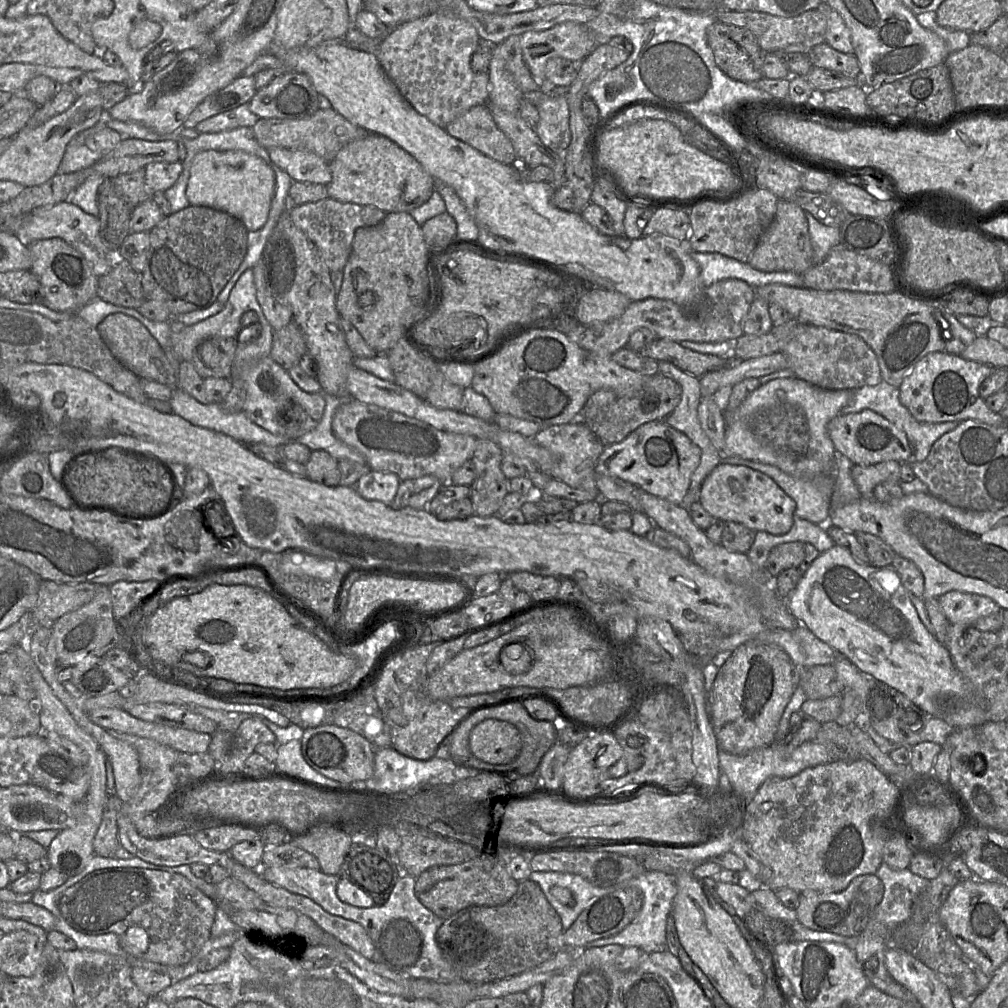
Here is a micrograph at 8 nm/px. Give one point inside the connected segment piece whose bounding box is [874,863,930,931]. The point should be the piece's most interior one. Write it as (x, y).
(901, 887)

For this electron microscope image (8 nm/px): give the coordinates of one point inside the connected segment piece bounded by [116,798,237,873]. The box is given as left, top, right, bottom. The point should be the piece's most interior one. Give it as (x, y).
(175, 850)

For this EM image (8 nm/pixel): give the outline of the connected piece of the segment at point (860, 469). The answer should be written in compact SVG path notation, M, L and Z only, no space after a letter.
M893 460L869 466L853 465L851 477L861 495L865 499L874 499L873 492L883 482L902 482L900 480L901 463Z

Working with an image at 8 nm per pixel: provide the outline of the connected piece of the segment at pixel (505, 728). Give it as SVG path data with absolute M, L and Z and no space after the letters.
M485 719L477 723L468 735L472 755L489 764L510 763L520 752L522 739L517 728L506 721Z

